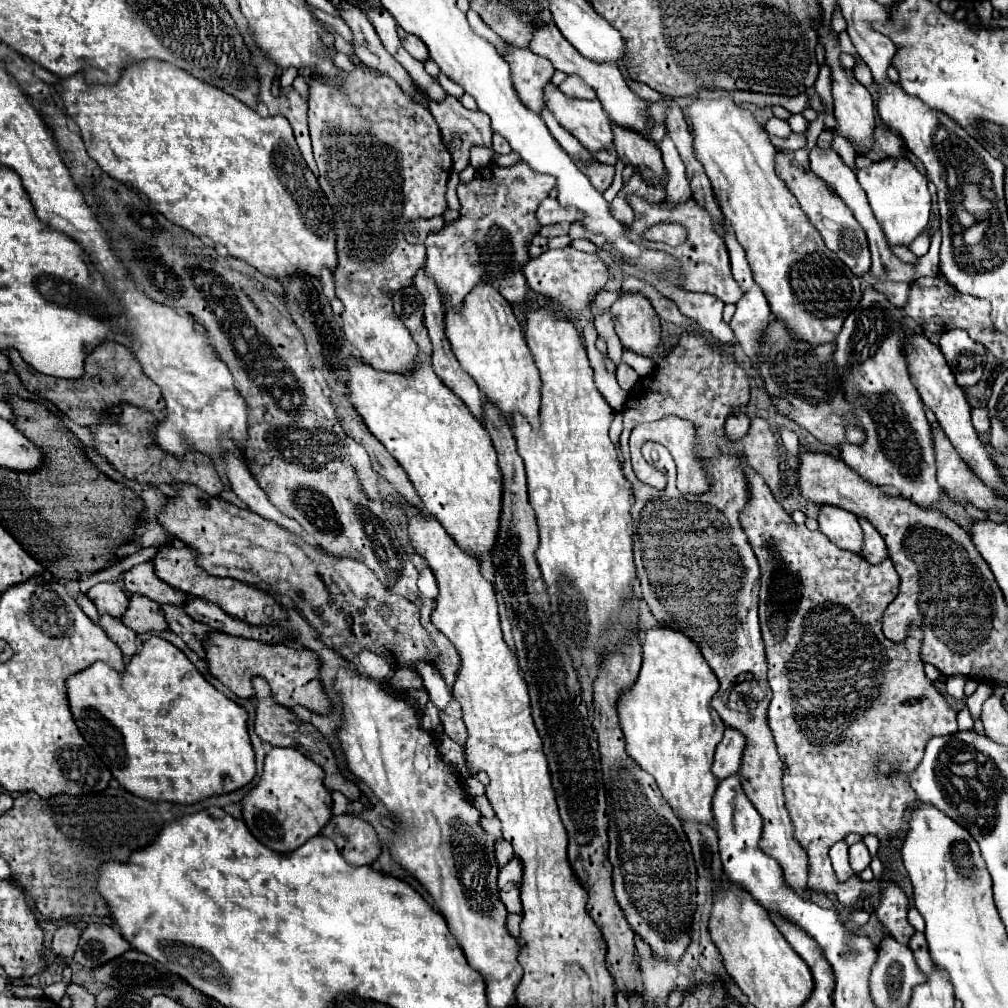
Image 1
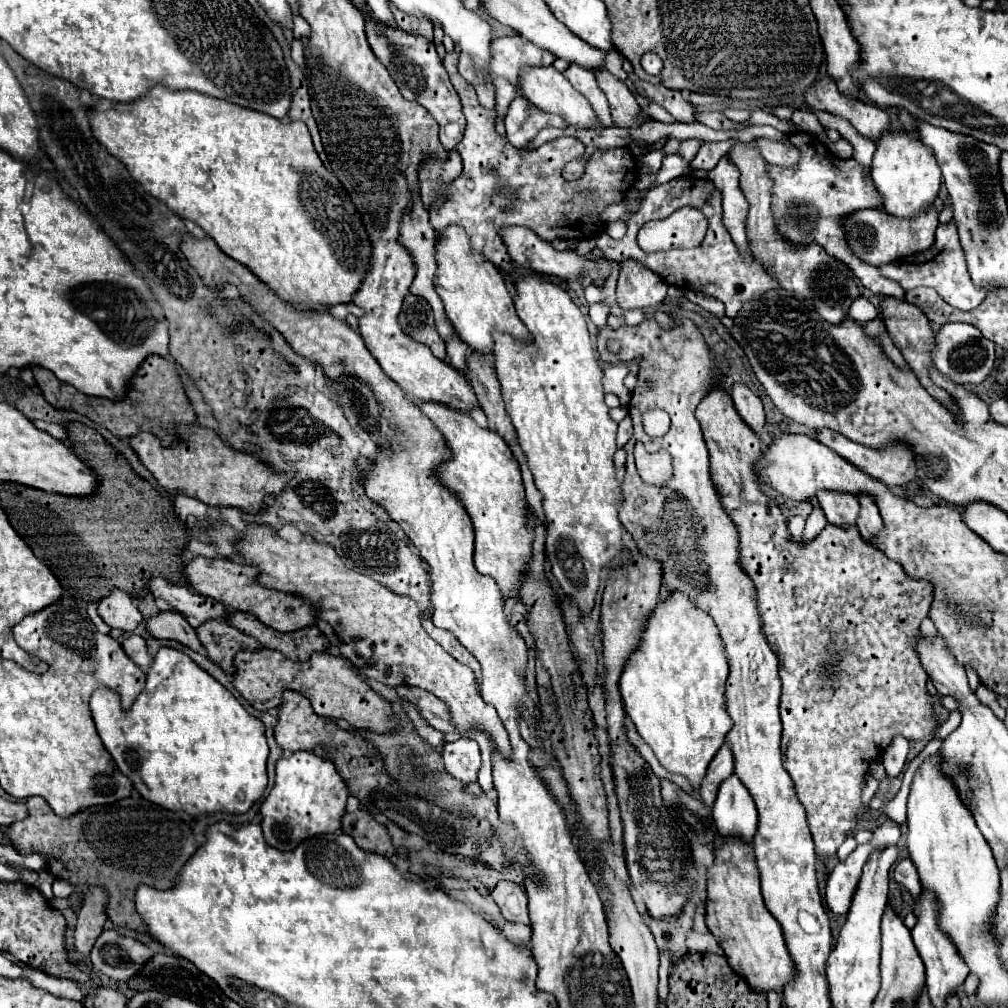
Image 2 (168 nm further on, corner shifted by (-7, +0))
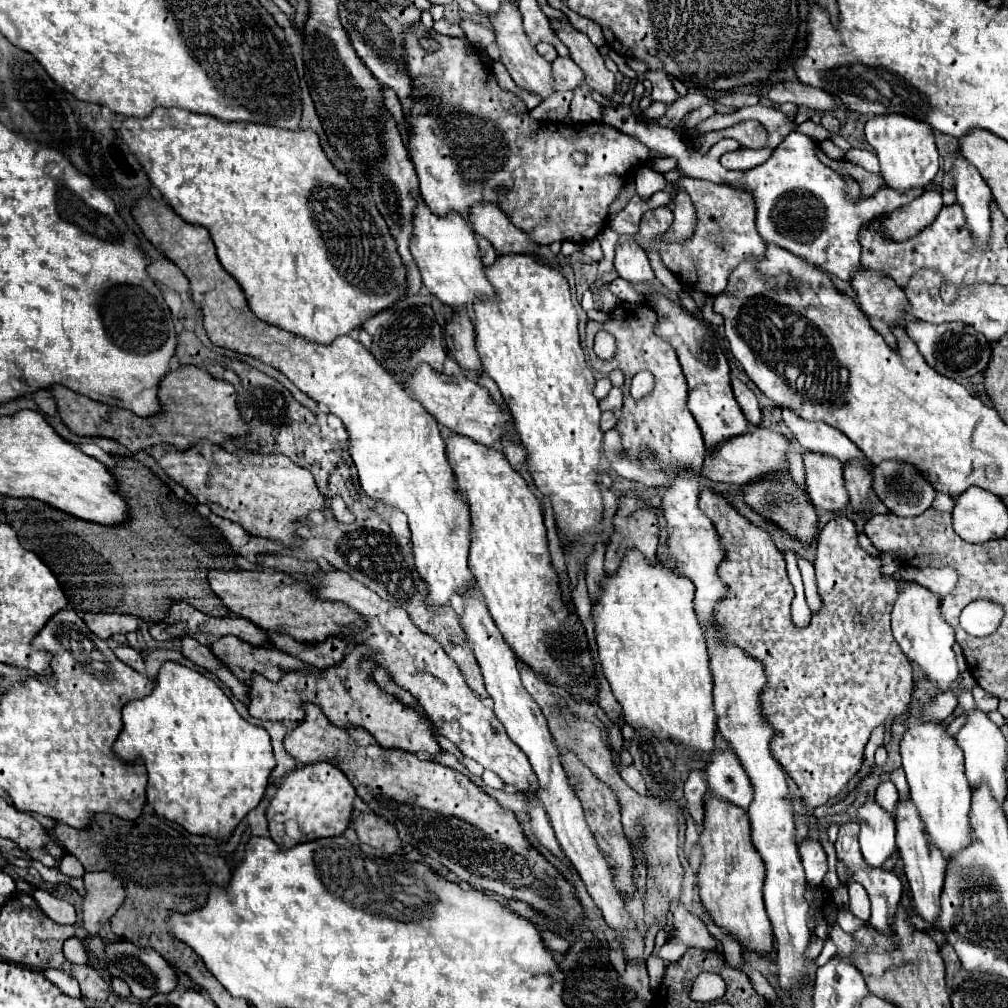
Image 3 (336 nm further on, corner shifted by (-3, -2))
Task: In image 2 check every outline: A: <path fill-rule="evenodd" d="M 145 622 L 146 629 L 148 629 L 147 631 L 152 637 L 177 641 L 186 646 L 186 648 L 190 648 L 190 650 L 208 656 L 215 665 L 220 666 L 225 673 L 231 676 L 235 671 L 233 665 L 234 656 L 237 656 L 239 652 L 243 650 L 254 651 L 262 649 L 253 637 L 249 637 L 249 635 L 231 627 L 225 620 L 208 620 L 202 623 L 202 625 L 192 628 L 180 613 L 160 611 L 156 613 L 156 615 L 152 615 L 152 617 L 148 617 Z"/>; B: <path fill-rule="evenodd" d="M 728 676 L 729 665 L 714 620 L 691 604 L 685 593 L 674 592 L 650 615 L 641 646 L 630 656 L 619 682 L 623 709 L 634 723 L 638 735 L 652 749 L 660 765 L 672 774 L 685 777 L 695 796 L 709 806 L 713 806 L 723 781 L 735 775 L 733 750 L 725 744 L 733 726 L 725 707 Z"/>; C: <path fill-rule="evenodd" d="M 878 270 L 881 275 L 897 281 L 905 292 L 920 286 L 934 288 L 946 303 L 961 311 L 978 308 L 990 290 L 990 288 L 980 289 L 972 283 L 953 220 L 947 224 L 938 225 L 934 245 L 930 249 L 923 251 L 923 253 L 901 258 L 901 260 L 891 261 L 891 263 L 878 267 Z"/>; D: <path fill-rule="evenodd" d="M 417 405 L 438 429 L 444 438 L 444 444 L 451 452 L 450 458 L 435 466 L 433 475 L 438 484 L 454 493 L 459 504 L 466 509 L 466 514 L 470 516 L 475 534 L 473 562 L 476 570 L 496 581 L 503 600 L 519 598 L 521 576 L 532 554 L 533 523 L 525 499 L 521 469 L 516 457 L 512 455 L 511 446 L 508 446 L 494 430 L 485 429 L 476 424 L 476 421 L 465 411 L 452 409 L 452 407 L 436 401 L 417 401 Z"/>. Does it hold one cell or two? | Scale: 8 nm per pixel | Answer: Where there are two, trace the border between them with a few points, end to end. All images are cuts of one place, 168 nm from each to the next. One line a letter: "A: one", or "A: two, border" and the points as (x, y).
A: two, border (195, 628), (195, 635), (207, 655)
B: two, border (724, 744), (712, 757), (705, 771), (705, 777), (701, 782), (698, 792), (699, 795)
C: one
D: one

